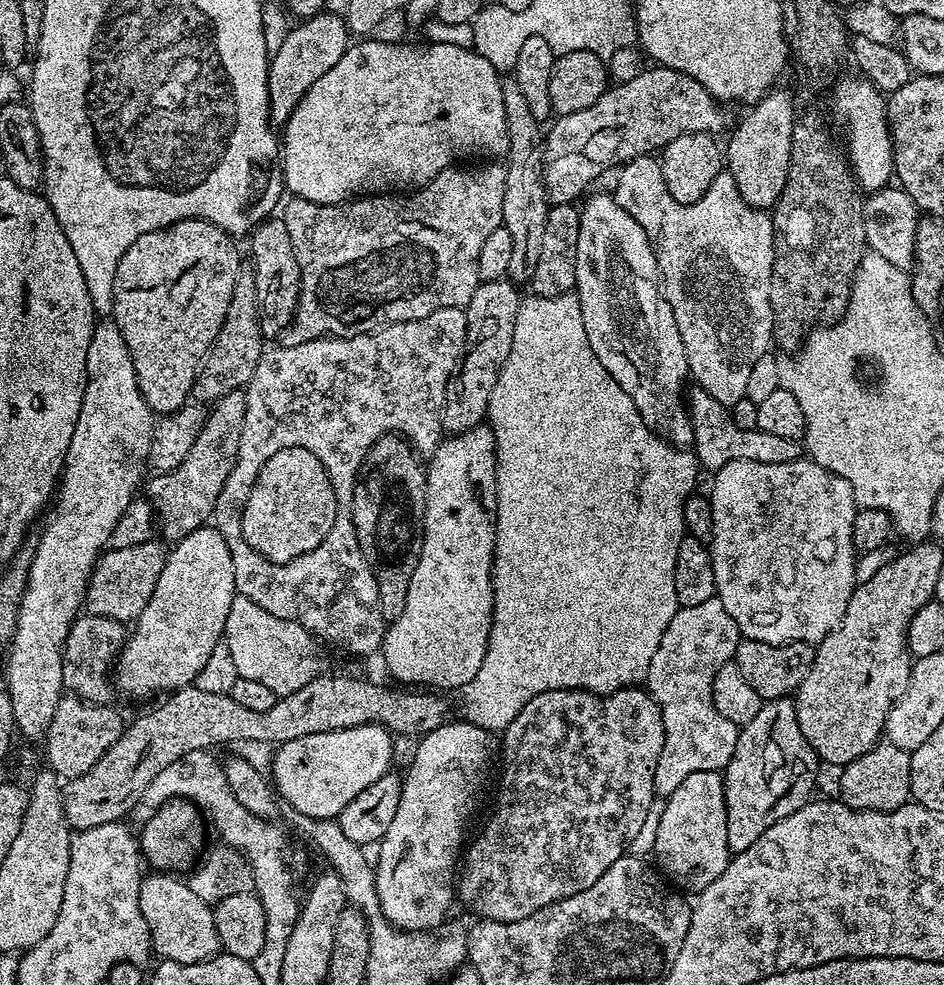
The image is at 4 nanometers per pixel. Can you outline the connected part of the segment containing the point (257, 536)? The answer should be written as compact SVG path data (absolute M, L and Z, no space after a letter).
M287 448L278 450L266 466L258 474L254 486L250 490L250 498L244 507L244 537L258 554L262 554L265 560L275 564L289 564L294 558L302 558L302 554L310 554L330 534L330 530L336 521L336 491L332 480L328 477L328 471L322 466L322 462L310 450L305 448Z

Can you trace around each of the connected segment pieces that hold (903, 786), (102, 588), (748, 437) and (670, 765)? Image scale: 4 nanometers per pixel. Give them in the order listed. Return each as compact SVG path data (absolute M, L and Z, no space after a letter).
M887 742L876 744L862 758L843 765L840 776L839 799L846 806L858 812L893 812L909 803L912 787L910 786L910 762L912 753Z
M153 538L142 542L142 546L126 546L105 551L97 561L88 584L87 611L91 615L111 620L136 621L142 610L146 610L146 602L150 602L150 594L154 594L158 578L162 578L162 570L168 561L168 552L163 546L165 547L159 539Z
M693 387L687 393L686 399L694 430L691 447L696 453L701 469L708 471L709 468L709 473L714 474L719 468L726 466L726 462L781 464L801 459L801 441L778 438L774 434L766 434L766 430L761 428L742 430L742 426L738 426L738 422L734 422L729 405L718 402L712 395L706 394L706 390Z
M718 599L698 606L679 607L674 618L670 618L670 626L662 634L658 654L654 654L646 677L646 690L658 702L666 730L662 758L654 770L657 797L674 794L689 774L698 774L698 770L720 772L730 762L740 728L714 710L712 691L714 674L722 666L733 663L741 639L734 618L730 618L726 606Z

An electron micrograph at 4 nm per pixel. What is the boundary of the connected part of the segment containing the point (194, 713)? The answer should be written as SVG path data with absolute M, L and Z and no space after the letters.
M317 675L306 686L302 686L289 696L281 696L270 710L259 712L241 706L234 702L234 698L226 693L208 694L197 686L181 688L180 691L171 693L165 704L157 706L153 712L140 716L136 721L129 723L124 729L123 735L95 764L91 771L80 776L76 780L67 781L64 793L64 813L68 823L73 829L85 832L94 826L106 826L106 822L115 820L123 821L127 812L136 808L136 803L147 797L154 778L166 770L166 766L174 766L186 754L215 749L215 744L227 744L233 746L243 741L259 741L279 746L286 742L294 742L294 738L306 738L306 734L326 734L334 730L350 730L354 726L366 726L367 724L381 724L389 732L400 736L414 736L421 738L431 731L442 727L450 720L448 704L443 700L443 695L432 690L401 690L396 688L383 688L372 680L354 680L350 676L324 676Z

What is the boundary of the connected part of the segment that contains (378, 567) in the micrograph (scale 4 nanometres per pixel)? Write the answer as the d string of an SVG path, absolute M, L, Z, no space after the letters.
M389 434L368 451L356 481L352 499L354 530L378 582L378 602L388 622L402 618L410 578L414 578L414 566L418 566L422 554L427 477L425 461L416 449L403 436Z

